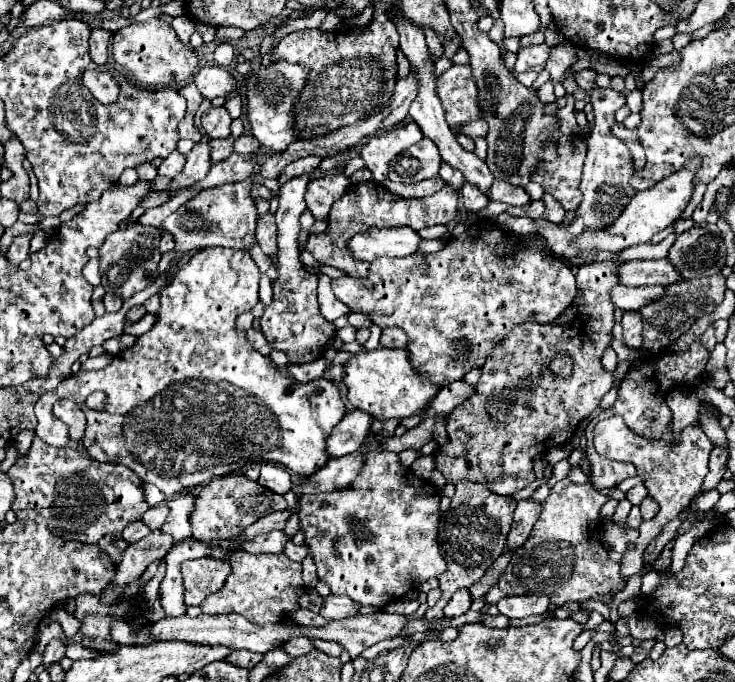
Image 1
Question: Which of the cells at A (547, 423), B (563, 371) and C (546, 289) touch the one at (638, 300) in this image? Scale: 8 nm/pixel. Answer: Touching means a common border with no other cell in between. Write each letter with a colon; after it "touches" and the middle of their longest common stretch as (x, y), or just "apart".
A: touches (611, 294)
B: apart
C: apart

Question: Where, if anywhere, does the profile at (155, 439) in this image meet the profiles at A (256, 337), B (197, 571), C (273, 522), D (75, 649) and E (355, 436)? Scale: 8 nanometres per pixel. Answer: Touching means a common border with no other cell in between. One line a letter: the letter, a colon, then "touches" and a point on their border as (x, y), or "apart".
A: touches (252, 347)
B: apart
C: apart
D: apart
E: touches (330, 436)

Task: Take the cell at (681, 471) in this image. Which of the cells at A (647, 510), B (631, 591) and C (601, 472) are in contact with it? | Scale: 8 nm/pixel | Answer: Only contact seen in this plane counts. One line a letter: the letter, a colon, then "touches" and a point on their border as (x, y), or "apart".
A: touches (656, 511)
B: touches (636, 573)
C: touches (608, 457)

